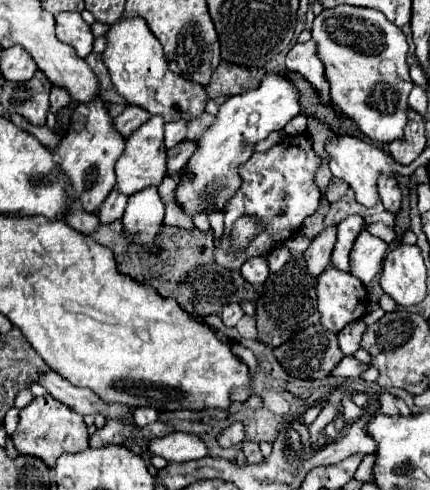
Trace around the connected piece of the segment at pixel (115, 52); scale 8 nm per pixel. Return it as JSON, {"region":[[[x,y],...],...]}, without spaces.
{"region":[[[122,16],[118,22],[110,24],[106,32],[106,50],[102,54],[102,62],[110,72],[112,84],[128,104],[142,106],[150,114],[162,116],[166,122],[176,120],[178,116],[190,116],[194,120],[204,112],[208,100],[204,88],[196,82],[182,80],[182,76],[176,76],[172,70],[168,70],[162,44],[156,36],[152,36],[142,16]]]}

